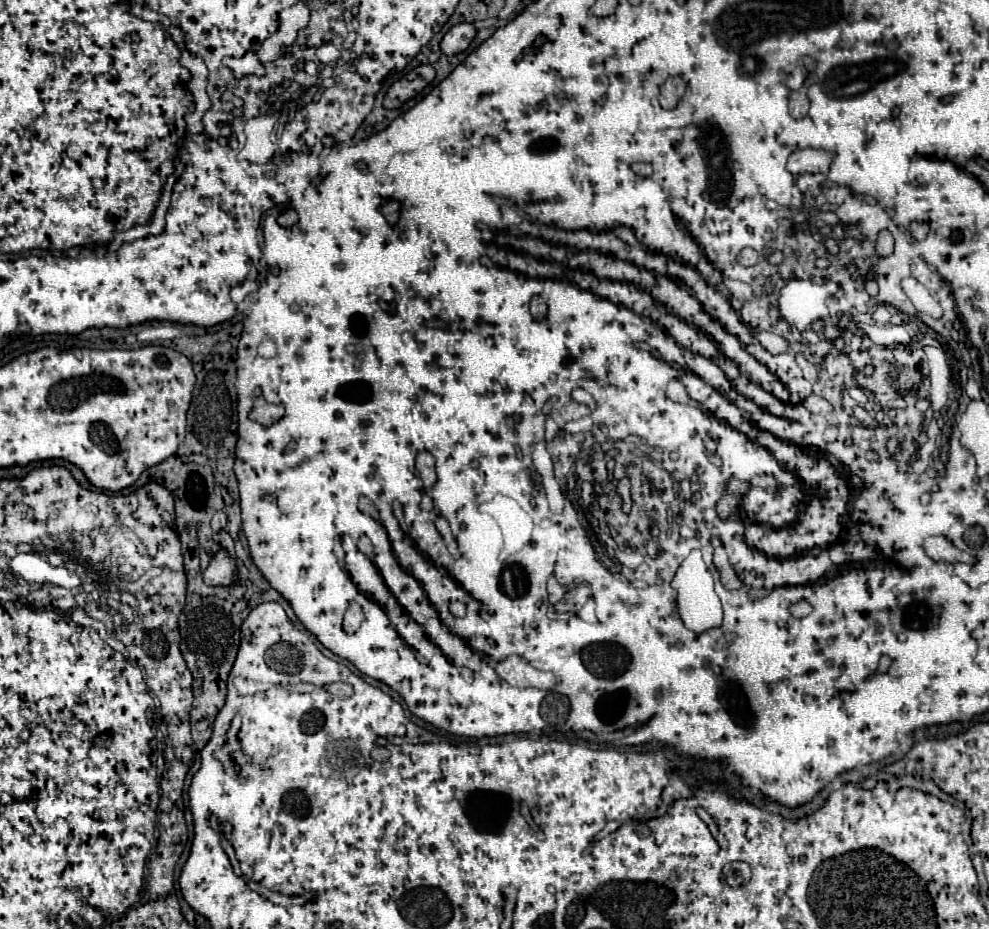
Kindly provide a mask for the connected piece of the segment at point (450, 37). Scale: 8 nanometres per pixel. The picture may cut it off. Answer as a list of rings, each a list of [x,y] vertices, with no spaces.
[[[458,23],[442,37],[440,49],[446,55],[456,55],[460,51],[466,51],[466,47],[474,39],[474,35],[476,35],[476,27],[472,23]]]

